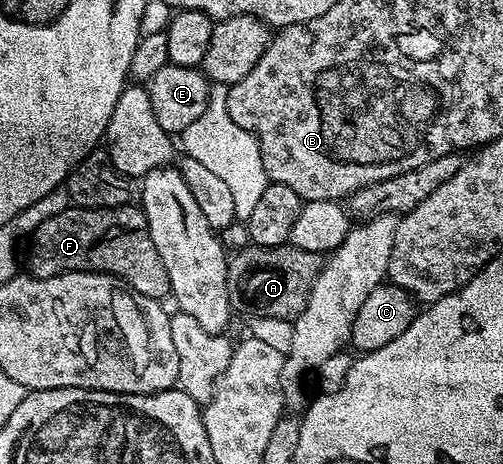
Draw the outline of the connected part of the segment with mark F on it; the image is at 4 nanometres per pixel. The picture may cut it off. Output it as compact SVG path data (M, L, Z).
M134 203L118 204L116 208L68 206L63 212L53 214L47 221L41 222L30 234L29 242L31 257L27 260L26 271L36 280L53 278L62 272L109 272L134 292L140 292L154 300L163 302L171 296L171 283L165 262L161 262L161 254L157 254L157 246L153 246L142 207Z

